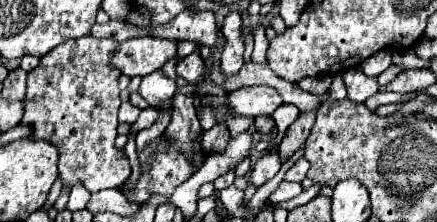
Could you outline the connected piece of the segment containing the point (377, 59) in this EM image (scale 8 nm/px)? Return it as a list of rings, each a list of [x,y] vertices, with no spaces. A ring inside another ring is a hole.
[[[384,50],[372,54],[370,58],[366,58],[366,60],[362,62],[362,70],[364,70],[366,76],[378,76],[378,74],[384,72],[388,66],[390,66],[390,54],[384,52]]]

